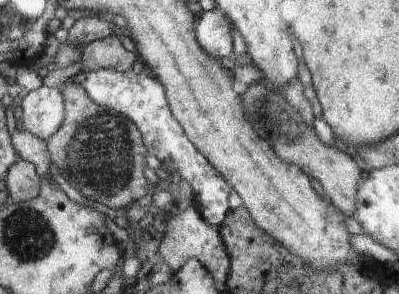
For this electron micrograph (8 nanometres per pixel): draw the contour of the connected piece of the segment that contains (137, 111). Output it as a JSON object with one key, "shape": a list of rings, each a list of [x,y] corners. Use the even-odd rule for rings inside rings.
{"shape":[[[98,69],[72,76],[62,84],[60,90],[63,91],[68,84],[82,86],[92,102],[110,110],[117,110],[131,119],[144,138],[148,154],[152,154],[162,162],[166,159],[172,161],[178,178],[186,180],[192,186],[196,204],[198,204],[197,210],[203,218],[214,225],[223,224],[229,213],[230,186],[228,182],[224,182],[224,178],[214,170],[214,167],[198,152],[195,144],[188,138],[179,120],[172,114],[170,103],[166,102],[165,86],[156,80],[156,76],[148,71],[144,74],[136,74],[133,70]]]}

